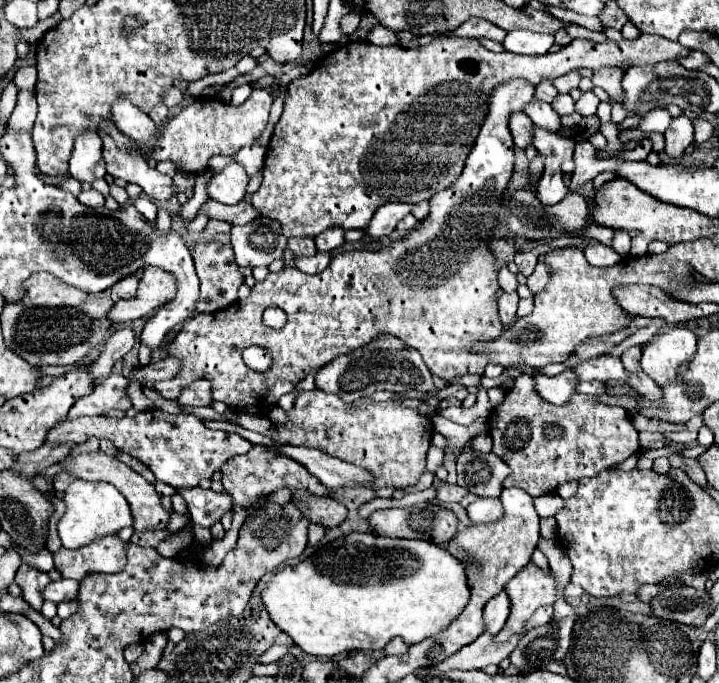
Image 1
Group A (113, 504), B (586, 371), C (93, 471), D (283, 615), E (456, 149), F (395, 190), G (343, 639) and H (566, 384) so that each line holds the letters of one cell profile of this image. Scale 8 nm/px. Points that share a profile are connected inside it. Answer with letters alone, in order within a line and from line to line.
A
B
C
D G
E F
H

